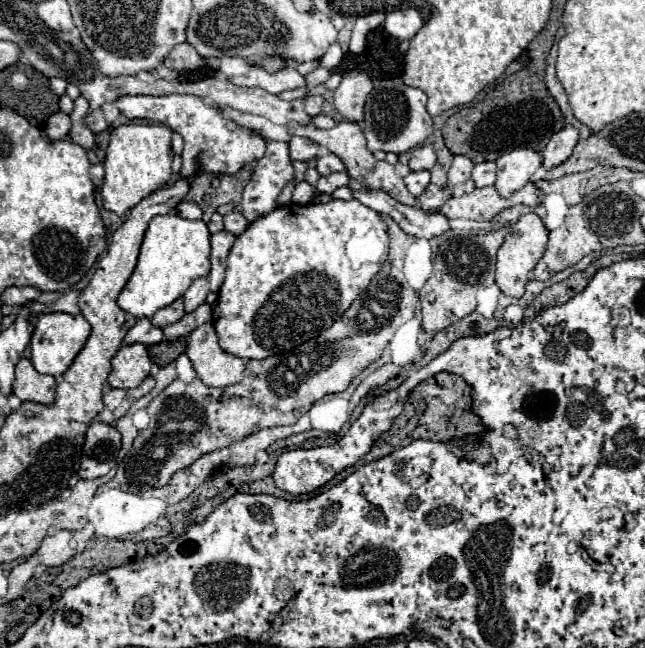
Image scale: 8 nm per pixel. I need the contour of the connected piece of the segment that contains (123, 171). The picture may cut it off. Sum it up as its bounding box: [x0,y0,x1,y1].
[100,124,174,216]

